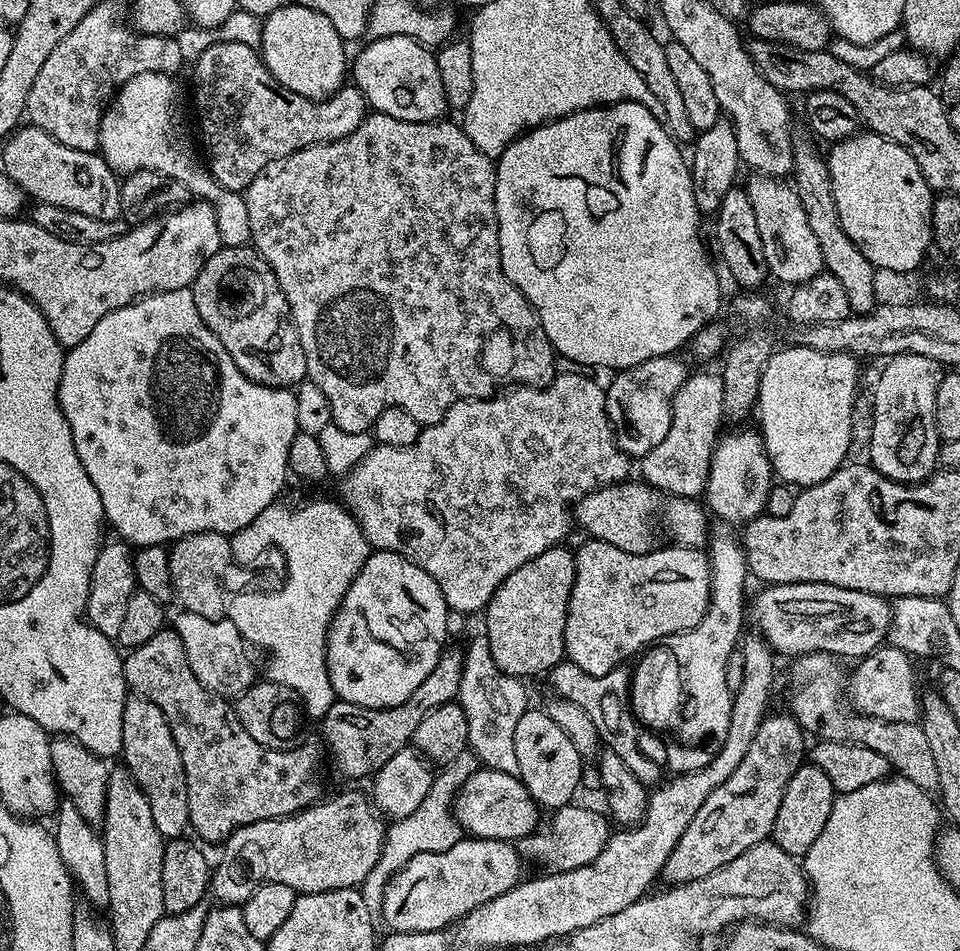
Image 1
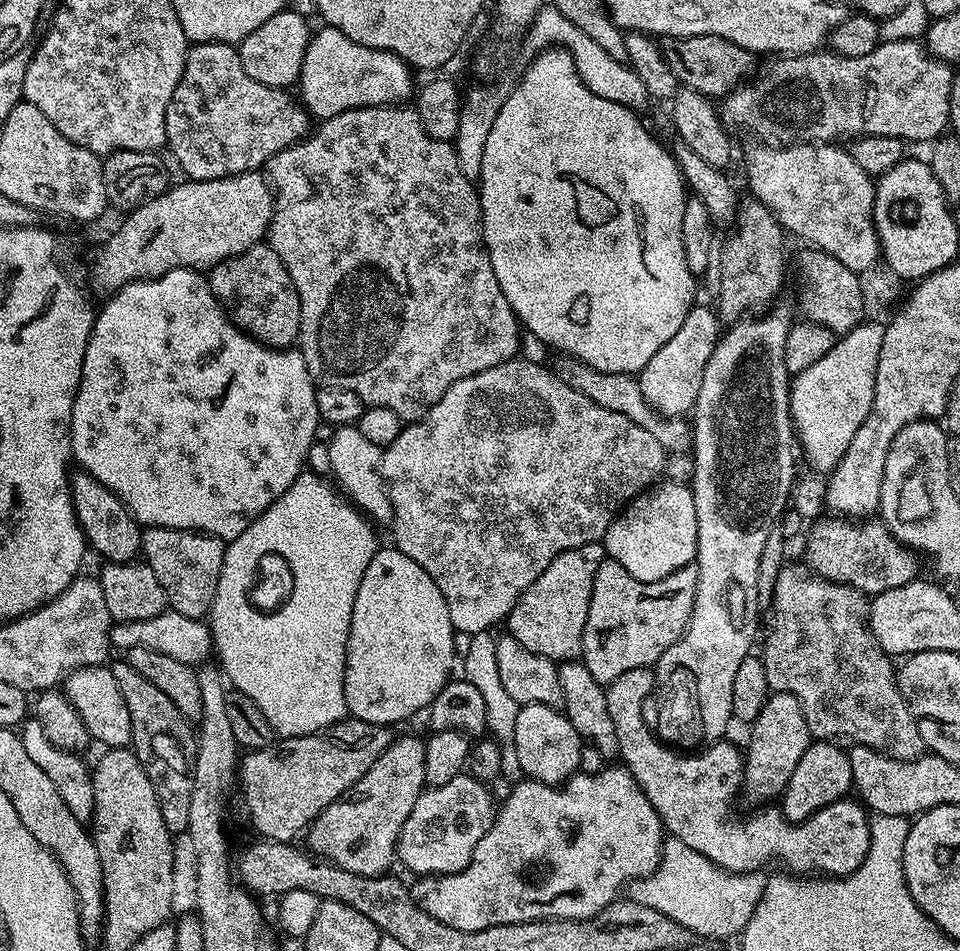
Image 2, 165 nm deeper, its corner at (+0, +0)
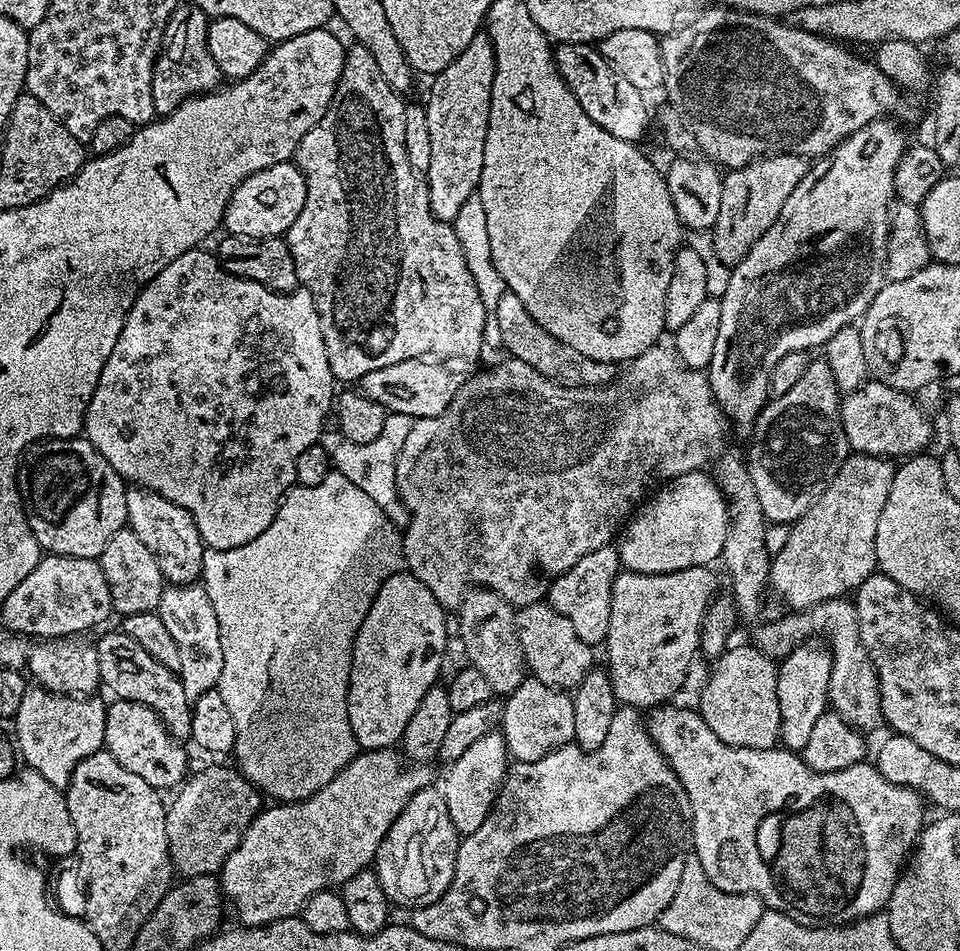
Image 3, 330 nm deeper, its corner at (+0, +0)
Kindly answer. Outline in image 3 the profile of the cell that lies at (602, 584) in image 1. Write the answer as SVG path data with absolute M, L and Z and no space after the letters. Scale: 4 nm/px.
M699 564L658 574L622 570L616 575L610 598L606 671L614 686L614 695L621 705L637 710L651 710L669 703L673 699L672 695L683 686L684 679L692 668L692 659L698 656L700 631L704 628L708 605L717 595L716 576L712 570L711 567Z

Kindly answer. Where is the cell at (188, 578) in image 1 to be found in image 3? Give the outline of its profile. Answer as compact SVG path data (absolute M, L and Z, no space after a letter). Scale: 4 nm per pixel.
M132 486L126 494L126 514L127 527L138 534L146 550L154 554L154 562L158 562L158 570L162 570L168 584L195 584L201 579L206 545L194 518L182 510L182 506L162 498L162 494L148 488Z

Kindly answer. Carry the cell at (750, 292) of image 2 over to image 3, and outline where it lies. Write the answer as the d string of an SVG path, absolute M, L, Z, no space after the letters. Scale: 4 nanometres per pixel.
M777 152L775 156L760 156L746 166L731 169L724 176L722 207L718 210L716 225L710 230L710 246L723 264L735 266L746 258L754 242L774 226L778 214L782 214L782 206L786 206L786 198L794 194L794 186L802 182L809 167L809 161L803 156Z

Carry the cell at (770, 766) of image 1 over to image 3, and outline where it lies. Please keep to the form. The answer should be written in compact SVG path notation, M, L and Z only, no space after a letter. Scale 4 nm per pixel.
M801 642L799 646L779 661L778 710L780 711L780 740L788 751L799 753L810 738L814 725L822 714L829 711L828 687L832 673L829 653L816 644Z

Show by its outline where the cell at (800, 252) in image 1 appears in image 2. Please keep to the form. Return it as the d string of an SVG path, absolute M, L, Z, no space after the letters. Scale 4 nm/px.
M804 250L800 256L800 304L804 307L803 315L814 324L821 324L826 330L843 334L857 328L865 319L866 313L859 286L859 275L850 266L842 266L838 258L819 250Z

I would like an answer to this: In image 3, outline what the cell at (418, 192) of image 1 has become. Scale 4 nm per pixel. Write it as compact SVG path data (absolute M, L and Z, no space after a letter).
M353 43L344 53L344 69L326 114L322 114L319 122L305 134L296 148L294 163L306 182L306 206L302 206L302 214L294 218L294 226L290 226L286 239L290 258L294 258L294 270L300 279L299 287L305 288L314 298L314 306L318 310L318 326L322 326L322 342L326 344L326 362L330 362L330 370L337 381L359 382L362 374L370 374L370 370L382 370L382 366L394 366L394 362L421 358L443 358L445 361L472 360L486 348L484 327L490 320L489 309L485 308L478 294L478 286L474 286L470 266L466 266L462 246L454 234L451 223L439 220L432 213L425 177L415 172L410 166L410 158L406 158L404 99L401 93L394 91L390 82L386 82L386 78L382 78L382 70L378 70L378 62L374 62L370 50L366 50L366 46Z

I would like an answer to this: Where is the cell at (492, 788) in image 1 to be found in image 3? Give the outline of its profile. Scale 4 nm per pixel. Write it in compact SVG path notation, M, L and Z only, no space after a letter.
M436 786L418 790L390 826L374 861L375 874L389 901L393 905L433 904L454 878L460 842L461 837L447 812L443 791Z

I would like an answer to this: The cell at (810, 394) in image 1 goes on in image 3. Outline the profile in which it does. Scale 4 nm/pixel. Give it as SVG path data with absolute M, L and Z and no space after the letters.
M875 378L869 379L859 388L852 389L840 402L841 422L851 449L858 454L885 458L907 458L923 453L927 449L924 447L932 440L932 424L914 399L916 398L913 395L895 391Z

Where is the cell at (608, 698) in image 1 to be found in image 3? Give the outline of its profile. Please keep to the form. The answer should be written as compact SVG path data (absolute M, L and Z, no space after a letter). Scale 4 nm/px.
M669 702L663 706L657 706L647 713L646 727L650 738L658 746L658 750L668 761L678 782L686 790L690 798L690 810L692 811L692 842L691 851L702 862L702 870L723 892L753 892L760 898L765 909L774 912L785 912L794 922L805 924L811 928L823 928L837 924L847 924L853 920L863 920L866 916L879 913L885 907L894 890L896 880L900 877L906 864L906 857L915 849L922 829L925 827L924 808L925 801L920 793L898 786L890 782L871 763L846 766L837 772L814 772L804 761L803 755L790 752L783 746L775 748L743 748L742 746L730 746L724 744L710 726L700 717L699 711L692 708L675 708L675 703Z

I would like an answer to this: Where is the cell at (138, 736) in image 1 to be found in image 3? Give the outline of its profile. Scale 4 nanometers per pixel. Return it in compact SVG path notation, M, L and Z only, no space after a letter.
M123 630L108 632L100 641L94 644L98 654L98 670L100 671L100 683L118 700L138 702L142 706L150 706L154 714L160 716L160 721L168 727L168 732L175 740L184 742L192 734L192 709L193 701L186 698L186 690L182 690L182 682L179 675L171 672L158 658L150 658L130 634Z

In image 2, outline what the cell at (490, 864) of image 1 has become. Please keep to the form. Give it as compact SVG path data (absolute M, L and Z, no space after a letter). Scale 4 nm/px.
M606 766L598 774L580 772L562 786L525 779L511 788L504 805L495 809L490 830L478 842L468 865L449 876L421 876L411 885L412 896L430 918L458 926L458 930L486 930L486 926L531 920L589 920L613 904L629 881L660 863L666 839L664 821L627 768Z

